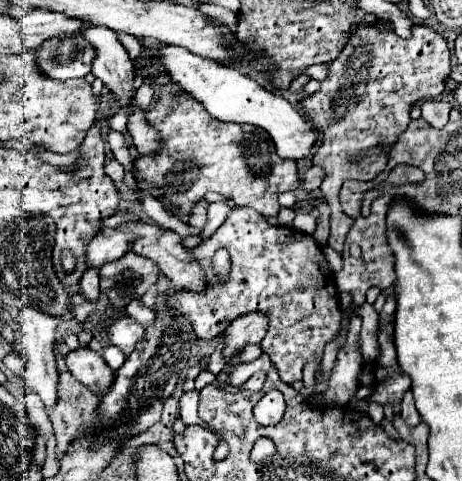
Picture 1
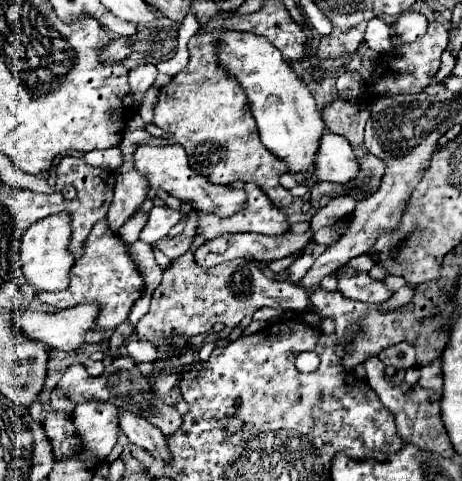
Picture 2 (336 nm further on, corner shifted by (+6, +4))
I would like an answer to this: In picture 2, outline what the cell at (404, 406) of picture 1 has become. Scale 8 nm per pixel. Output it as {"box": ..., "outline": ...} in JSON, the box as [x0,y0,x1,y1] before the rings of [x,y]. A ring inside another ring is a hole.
{"box":[418,359,442,393],"outline":[[[440,359],[428,363],[426,367],[420,369],[420,379],[418,385],[430,391],[440,393],[442,391],[442,369],[440,369]]]}

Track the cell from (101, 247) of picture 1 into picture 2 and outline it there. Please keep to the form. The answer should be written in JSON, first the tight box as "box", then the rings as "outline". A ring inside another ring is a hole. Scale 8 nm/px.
{"box":[140,207,182,245],"outline":[[[152,207],[150,215],[148,215],[148,221],[144,225],[144,229],[140,231],[140,241],[152,245],[156,241],[160,241],[162,237],[168,235],[168,231],[178,223],[178,219],[182,217],[180,211],[174,211],[170,207]]]}

